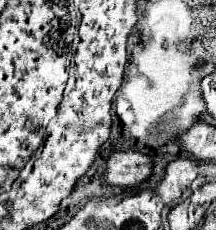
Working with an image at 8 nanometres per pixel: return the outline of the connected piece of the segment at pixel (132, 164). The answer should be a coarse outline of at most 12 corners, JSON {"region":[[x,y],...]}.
{"region":[[114,152],[104,182],[138,186],[154,172],[142,152]]}

